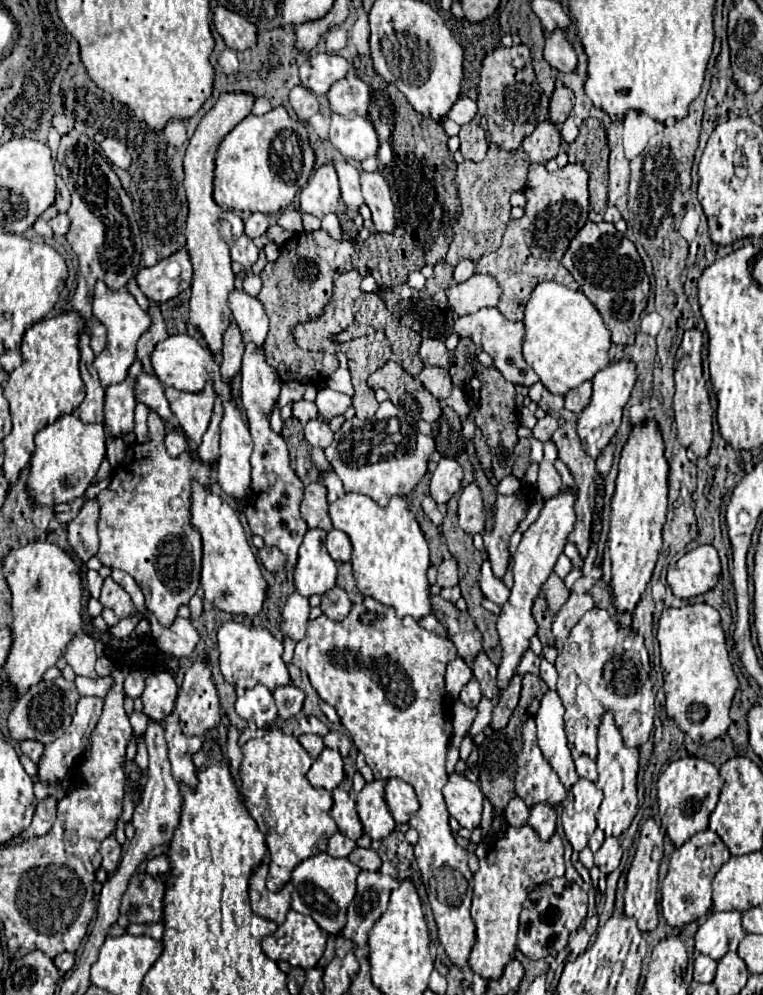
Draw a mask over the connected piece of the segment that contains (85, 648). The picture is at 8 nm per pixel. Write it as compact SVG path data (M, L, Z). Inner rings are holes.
M80 633L76 635L66 653L64 659L68 661L68 665L74 669L76 675L82 677L90 677L90 679L98 679L98 673L94 671L94 663L96 663L96 653L94 653L94 639Z

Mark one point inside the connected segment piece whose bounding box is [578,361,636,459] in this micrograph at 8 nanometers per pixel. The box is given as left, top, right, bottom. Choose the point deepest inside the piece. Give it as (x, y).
(597, 424)

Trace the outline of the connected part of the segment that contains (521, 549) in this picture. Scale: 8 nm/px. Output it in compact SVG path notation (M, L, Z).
M562 485L558 495L544 499L544 505L542 505L538 519L522 533L522 541L516 549L514 565L512 565L514 587L512 587L510 599L502 605L502 611L498 615L498 633L500 633L500 645L502 645L502 661L498 665L498 677L496 677L498 691L508 687L524 651L530 647L530 639L538 629L538 625L532 617L532 601L540 593L542 583L552 573L554 563L566 545L566 537L574 529L574 523L576 523L574 493L566 485Z

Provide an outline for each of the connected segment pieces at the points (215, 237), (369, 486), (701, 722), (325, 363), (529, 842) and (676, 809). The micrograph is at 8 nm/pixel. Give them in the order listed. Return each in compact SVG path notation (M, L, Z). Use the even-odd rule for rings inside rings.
M246 91L222 93L216 105L202 117L194 137L190 139L186 157L184 157L184 189L188 197L188 221L186 221L186 249L194 263L194 279L192 279L192 297L190 297L190 323L202 333L204 341L216 363L222 361L222 337L230 325L230 305L228 295L234 291L234 273L230 247L244 233L244 223L232 211L222 209L214 199L214 159L218 145L222 139L252 111L254 95Z
M392 401L380 403L372 419L350 419L334 435L334 441L326 447L326 457L332 463L336 475L342 479L348 493L362 493L374 499L380 507L388 505L390 497L406 497L426 473L426 465L432 453L432 439L422 435L416 421Z
M706 603L664 609L658 641L662 651L668 717L672 717L694 743L710 743L724 735L730 725L728 711L738 689L738 679L732 671L718 611Z
M312 231L308 235L294 235L288 243L280 247L280 255L274 263L266 263L262 277L262 289L258 293L260 303L270 319L268 339L264 343L266 361L276 369L278 377L286 381L300 381L304 385L324 383L336 369L338 359L328 353L310 353L302 351L290 335L292 325L298 321L308 321L316 317L320 309L328 303L334 277L340 273L338 255L344 255L344 243L334 241L326 231Z
M528 825L508 827L506 835L498 839L486 857L480 859L480 869L474 873L472 919L476 923L476 945L468 957L468 965L482 979L500 979L504 967L516 953L518 915L522 903L540 883L554 877L564 877L564 847L562 839L554 833L548 843L536 837Z
M684 757L678 761L672 761L666 771L660 775L656 787L658 787L658 809L662 817L662 825L666 827L666 833L670 841L680 847L684 841L688 841L698 831L704 831L708 827L708 817L712 809L716 807L720 789L724 781L718 775L718 769L700 757Z

